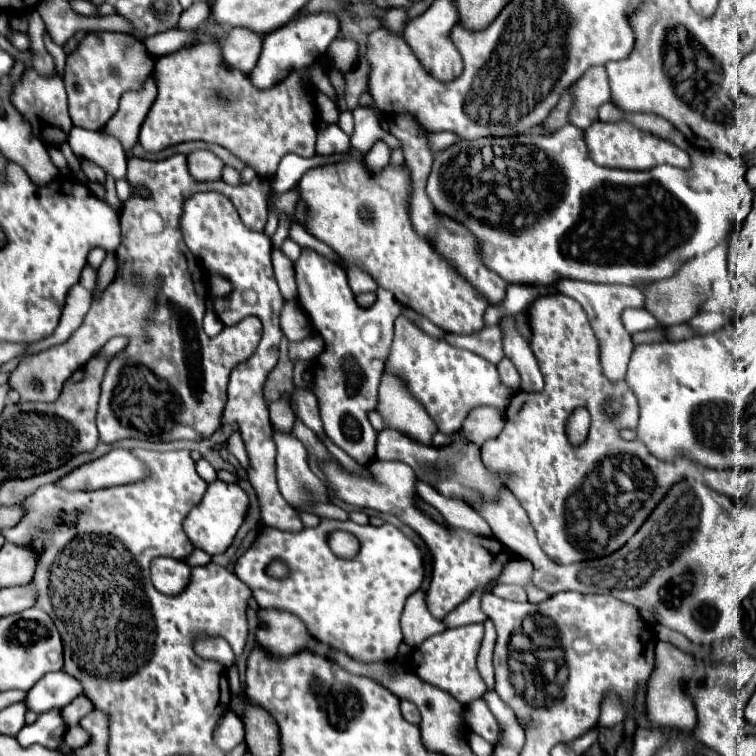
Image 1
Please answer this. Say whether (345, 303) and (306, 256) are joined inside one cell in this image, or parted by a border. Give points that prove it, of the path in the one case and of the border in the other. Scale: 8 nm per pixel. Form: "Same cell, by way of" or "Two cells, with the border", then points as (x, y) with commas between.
Same cell, by way of (315, 273), (309, 258)

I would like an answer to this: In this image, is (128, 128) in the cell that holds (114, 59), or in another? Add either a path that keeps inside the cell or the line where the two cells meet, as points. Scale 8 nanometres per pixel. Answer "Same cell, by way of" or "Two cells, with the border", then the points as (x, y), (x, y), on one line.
Two cells, with the border (100, 131), (119, 110), (122, 96), (126, 92), (142, 91), (148, 76), (152, 76)

